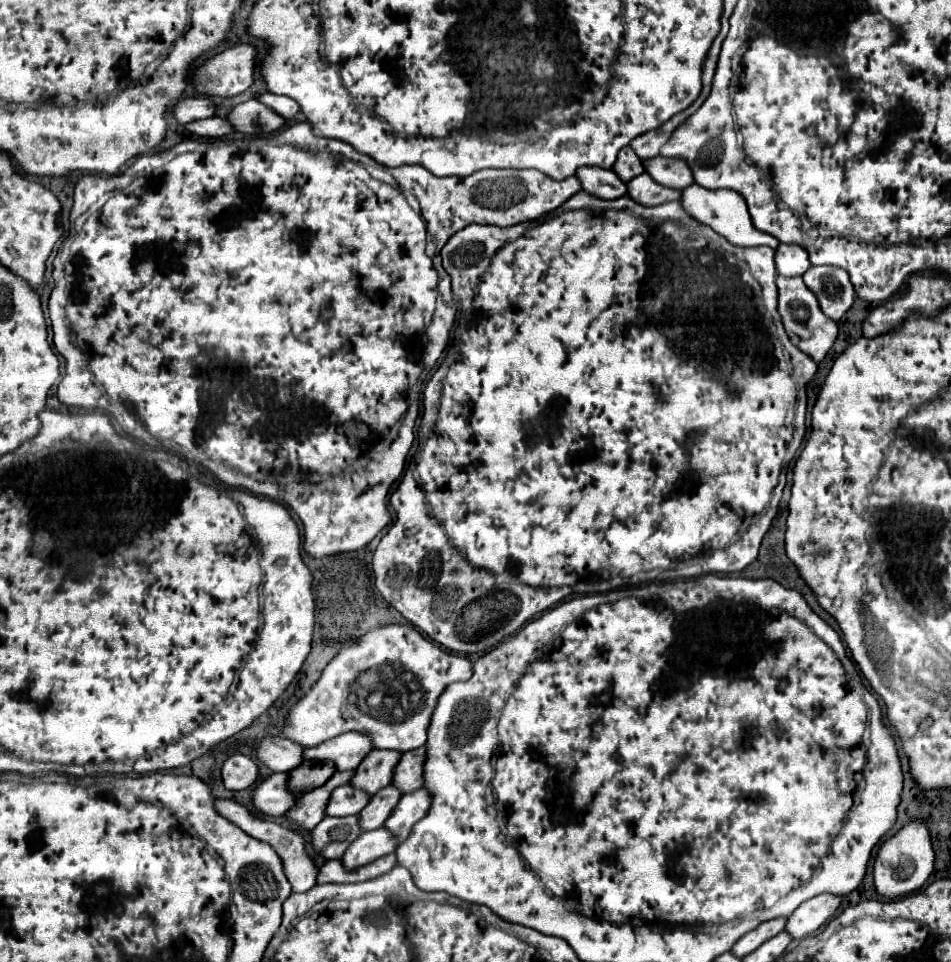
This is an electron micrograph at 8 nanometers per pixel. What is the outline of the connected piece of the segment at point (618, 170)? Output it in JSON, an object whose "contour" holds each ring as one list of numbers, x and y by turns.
{"contour":[[624,147,624,149,618,153,618,159,616,159,612,171,614,171,622,181,628,183,628,181,634,179,636,175,644,173,644,165,642,165,642,161,638,159,638,155,632,153,630,147]]}

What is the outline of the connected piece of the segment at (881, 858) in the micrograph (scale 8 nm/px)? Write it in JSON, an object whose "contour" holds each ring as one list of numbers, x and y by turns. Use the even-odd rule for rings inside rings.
{"contour":[[910,821,894,837,882,843,874,863,874,887,878,895,886,899,900,899,904,895,912,895,918,889,922,889,932,869,934,869,934,851,930,843,928,825,924,821]]}

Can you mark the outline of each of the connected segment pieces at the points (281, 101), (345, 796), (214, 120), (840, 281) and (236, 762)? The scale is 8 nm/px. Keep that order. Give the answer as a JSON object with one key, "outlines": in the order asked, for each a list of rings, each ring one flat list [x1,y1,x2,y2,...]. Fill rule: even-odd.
{"outlines":[[[262,93,256,97,260,103,264,103,266,107,274,109,278,115,282,115,284,119,292,119,296,113,300,113,300,107,294,99,284,97,284,95,272,95,272,93]],[[342,785,340,789,334,789,332,797,326,805,326,815,330,817,348,817,358,815,370,801,368,793,362,793,360,789,354,789,350,785]],[[210,117,204,121,192,121,186,125,188,133,196,135,196,137,206,137,206,139,220,139,228,133,232,133,232,125,228,123,228,119,222,117]],[[810,267,802,279,816,295,824,315,832,321,840,321,856,299,848,273,840,267]],[[232,755,222,765,222,781,230,791,242,791,258,781,258,767,246,755]]]}

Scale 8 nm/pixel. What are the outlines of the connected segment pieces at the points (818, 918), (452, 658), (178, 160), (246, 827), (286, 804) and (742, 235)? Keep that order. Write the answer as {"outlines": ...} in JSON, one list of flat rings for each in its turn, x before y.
{"outlines":[[[824,893,804,901,788,919,786,919,786,933,792,939,802,939,806,935,816,933,840,907,842,897]],[[382,625,366,631,356,643,342,647,336,657,324,667,320,679,310,691,298,699,284,721,284,737,300,747,316,747,334,735,346,731,358,731,372,739,374,749,394,749,406,753,426,743,426,729,436,707,440,693,454,681,466,681,472,677,472,663,420,635,410,625]],[[304,121,286,127,286,143,272,141,272,137,246,139,246,145,238,141,232,141,228,145,224,141,220,143,218,141,214,143,184,141,168,151,138,157,122,175,116,175,116,177,104,179,96,173,80,175,74,189,74,207,70,212,71,222,86,213,98,201,100,195,112,195,112,197,96,213,88,217,82,231,74,239,72,249,70,249,72,273,64,277,64,265,60,259,54,261,54,271,52,271,54,289,50,295,48,309,54,333,53,344,57,352,66,359,66,375,58,385,58,399,68,407,76,407,82,411,102,409,114,415,128,435,132,435,138,441,144,441,150,447,160,449,160,443,164,443,164,447,176,449,182,457,188,457,188,459,200,457,200,453,204,453,204,457,208,457,210,461,206,461,202,467,210,469,226,485,246,487,254,495,270,497,274,501,285,503,301,522,304,530,304,551,314,559,358,551,366,547,392,521,388,505,386,505,386,495,392,487,390,481,398,480,406,467,406,457,415,436,406,435,404,439,398,437,390,444,389,451,388,449,385,451,385,440,381,438,388,434,392,425,400,421,404,413,404,419,417,419,419,402,406,399,406,393,412,387,412,383,418,381,420,373,425,379,428,371,435,367,442,356,449,343,450,327,454,325,457,312,451,279,441,263,442,247,456,231,464,229,470,223,512,227,518,223,534,221,550,213,552,209,560,207,566,199,570,199,574,193,580,191,580,181,576,177,568,177,564,181,552,181,550,177,546,177,544,173,536,169,484,169,484,171,476,171,470,177,454,179,454,177,436,177,420,165,404,165,398,169,388,169,396,181,396,185,390,185,380,179,374,179,364,169,364,165,368,165,370,161,372,157,358,153,356,149,352,149,352,145,344,141,314,137,312,126]],[[214,799,214,805,216,805,216,811,228,819,230,823,234,823,236,827,240,827,246,835,258,839,258,841,264,841,268,845,272,845,272,849,276,849,276,853,280,855,282,859,282,865,284,865,284,875,288,877,290,885,292,885,292,893,302,893,302,891,308,891,316,885,316,875,318,875,318,867,314,865,314,861,306,855,304,851,304,843,302,843,302,837,278,823,272,823,272,821,264,821,264,819,258,819,254,817,244,805,232,801,232,799]],[[272,773,270,777,262,779,254,793,252,793,252,805,268,817,280,817,284,815,298,797,288,793,288,775,286,773]],[[692,183,692,185,688,185,688,187,682,191,680,205,682,205,682,209,684,209,692,219,696,219,696,221,702,223,702,225,712,227,716,233,720,233,722,237,726,237,732,245,738,245,738,247,768,245,768,247,772,247,772,249,776,249,776,247,780,245,778,239,774,239,774,237,768,235,768,233,758,231,758,229,752,225,752,219,750,219,746,201,744,201,744,197,738,195,736,191,730,191,730,189,708,191,708,189,704,189,704,187]]]}

